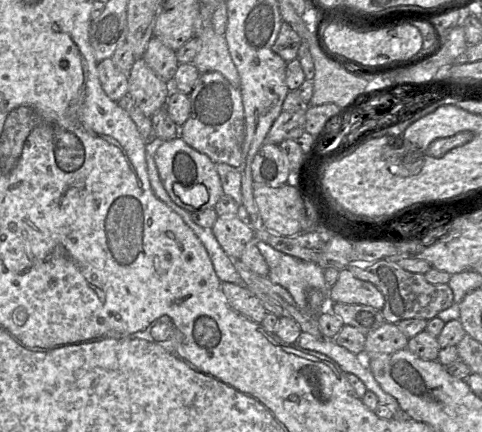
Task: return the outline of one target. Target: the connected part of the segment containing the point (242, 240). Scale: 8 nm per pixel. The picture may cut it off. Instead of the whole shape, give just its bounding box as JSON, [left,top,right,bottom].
[212,215,255,260]

